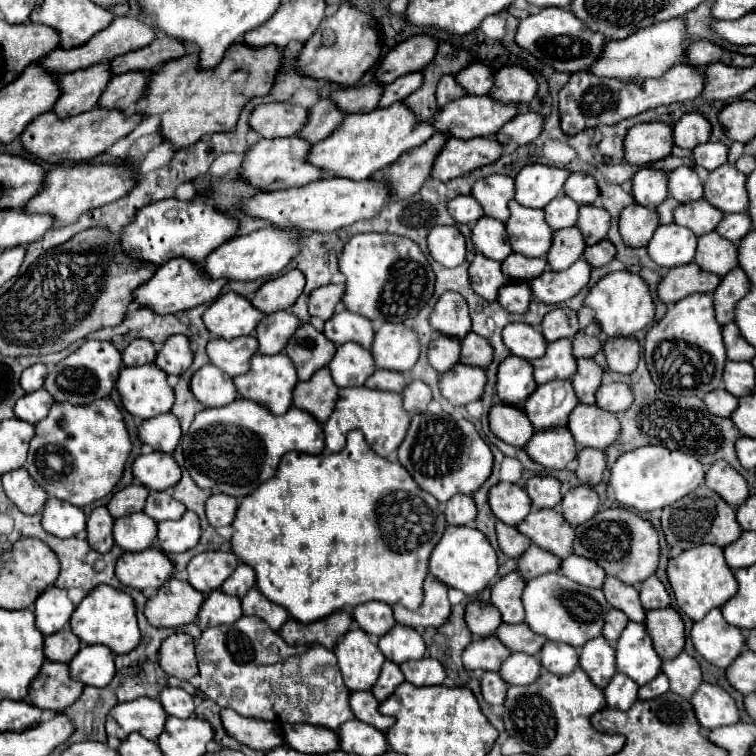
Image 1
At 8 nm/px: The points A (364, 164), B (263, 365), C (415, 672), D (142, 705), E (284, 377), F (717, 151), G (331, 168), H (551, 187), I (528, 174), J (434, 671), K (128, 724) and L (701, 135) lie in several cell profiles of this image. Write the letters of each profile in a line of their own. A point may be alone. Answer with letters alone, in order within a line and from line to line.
A G
B E
C J
D K
F
H I
L

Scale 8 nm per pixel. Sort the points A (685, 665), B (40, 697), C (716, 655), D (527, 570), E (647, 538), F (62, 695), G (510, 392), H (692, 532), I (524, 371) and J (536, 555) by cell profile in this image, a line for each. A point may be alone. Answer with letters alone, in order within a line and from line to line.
A
B F
C
D J
E
G I
H

